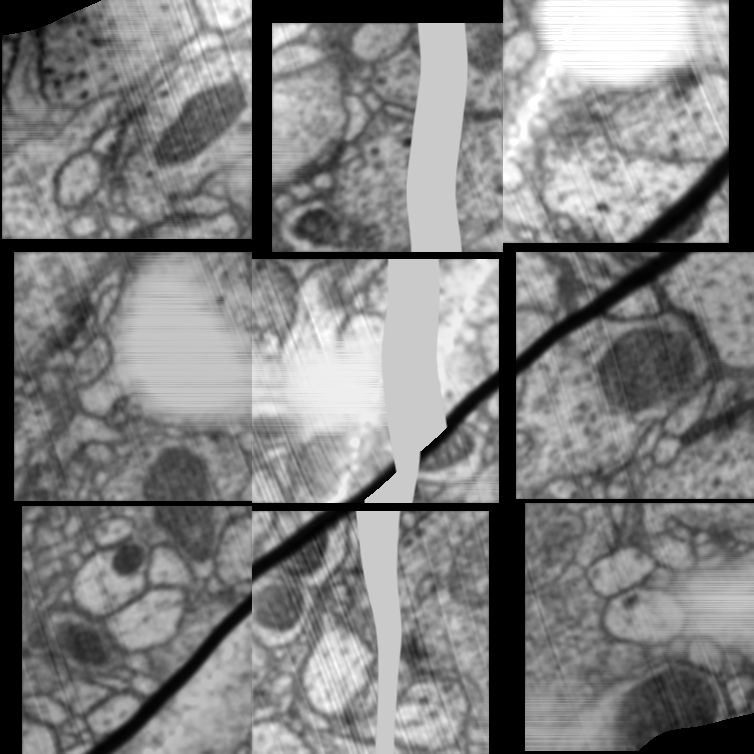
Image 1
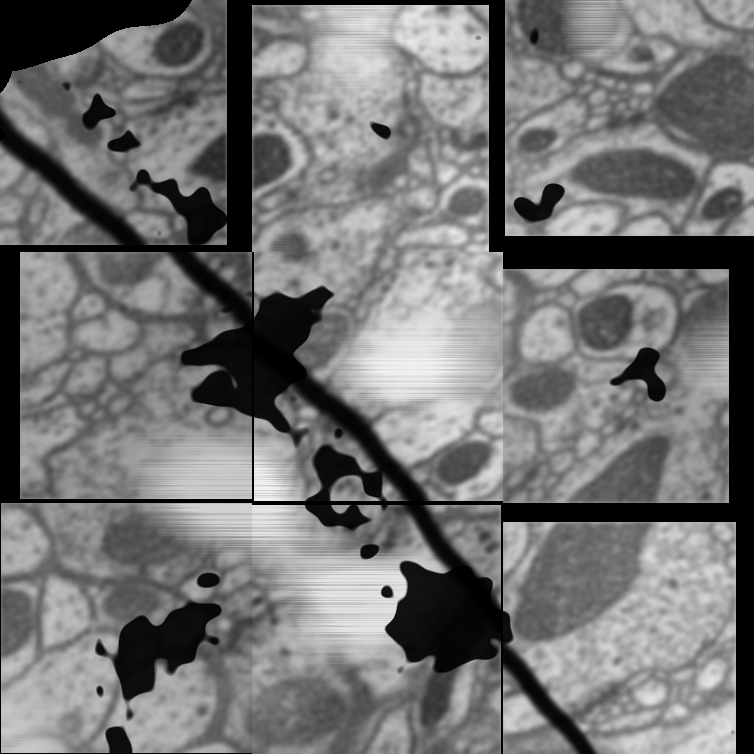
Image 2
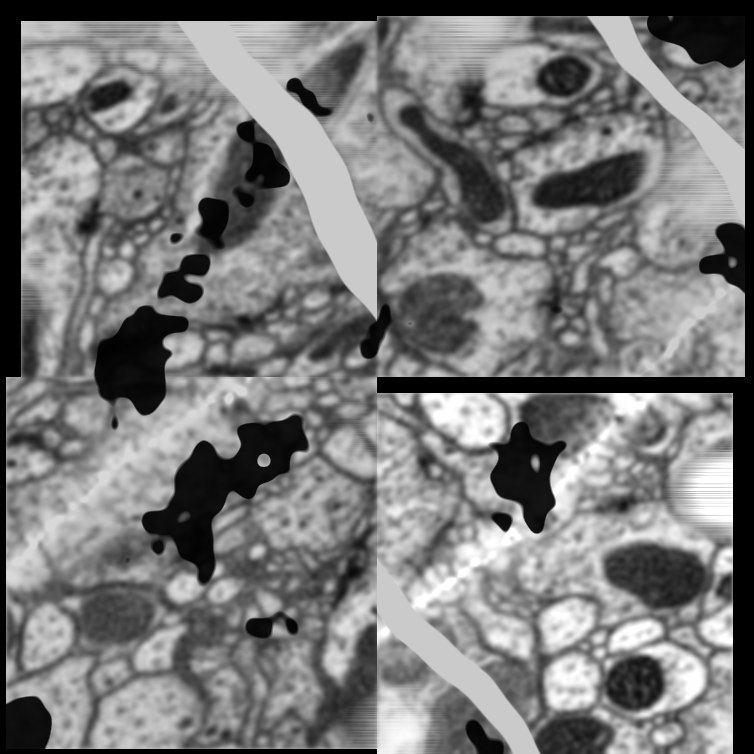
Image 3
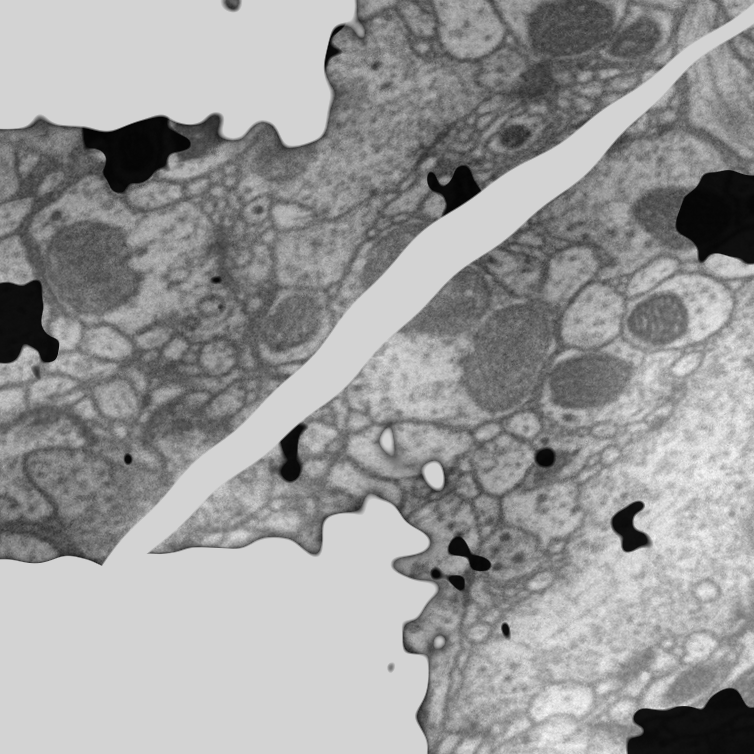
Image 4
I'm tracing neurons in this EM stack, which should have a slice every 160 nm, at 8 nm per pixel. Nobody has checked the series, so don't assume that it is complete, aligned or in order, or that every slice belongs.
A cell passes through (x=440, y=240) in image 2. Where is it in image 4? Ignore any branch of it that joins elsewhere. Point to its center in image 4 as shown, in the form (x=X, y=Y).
(x=411, y=202)

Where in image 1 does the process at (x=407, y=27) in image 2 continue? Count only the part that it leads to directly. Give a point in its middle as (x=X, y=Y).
(x=337, y=669)

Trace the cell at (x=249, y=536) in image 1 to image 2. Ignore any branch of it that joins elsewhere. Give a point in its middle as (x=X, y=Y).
(x=547, y=336)

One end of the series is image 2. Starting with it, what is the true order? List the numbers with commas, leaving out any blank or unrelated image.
2, 3, 4, 1

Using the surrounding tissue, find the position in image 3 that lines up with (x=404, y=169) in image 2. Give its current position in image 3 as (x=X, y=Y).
(x=417, y=543)

